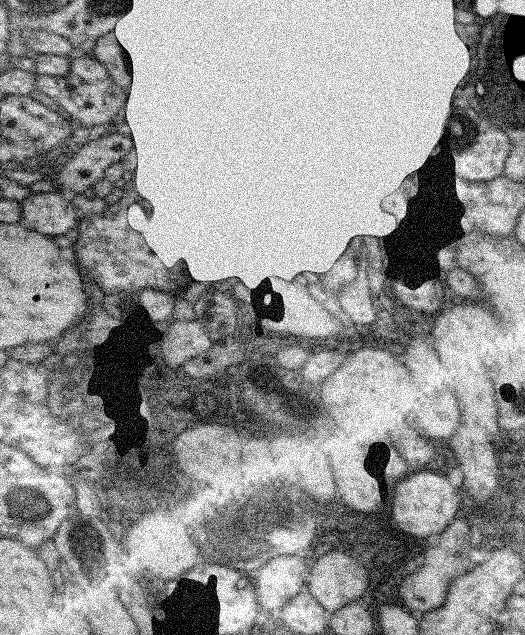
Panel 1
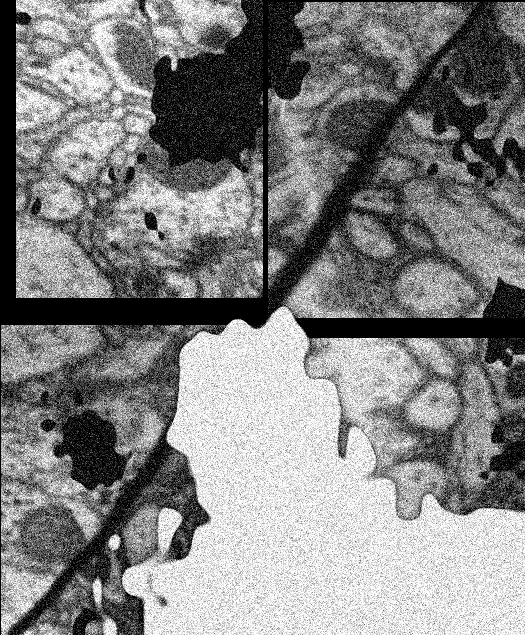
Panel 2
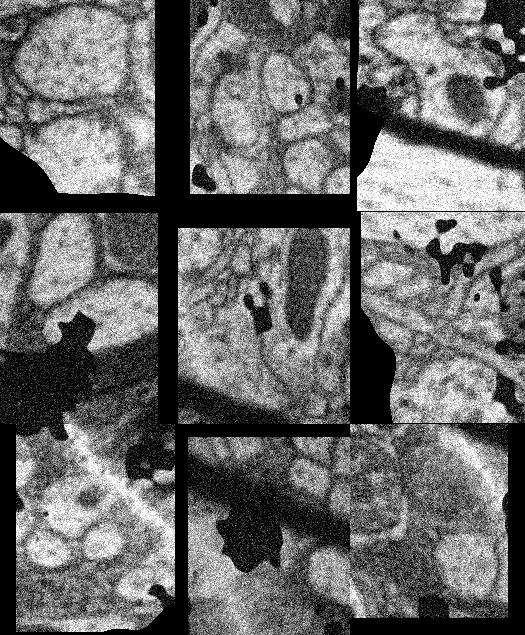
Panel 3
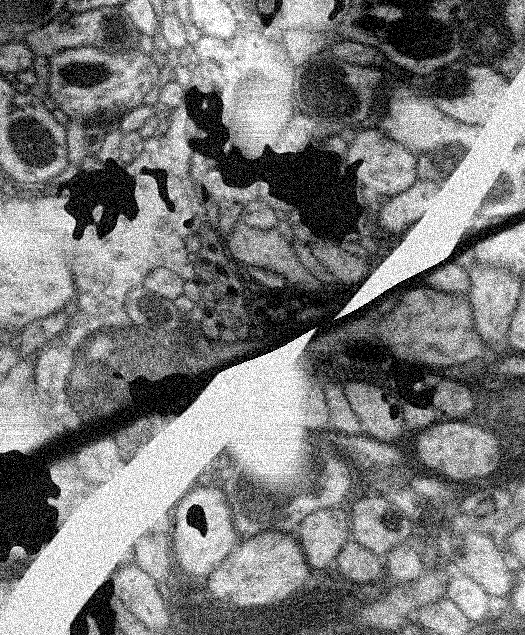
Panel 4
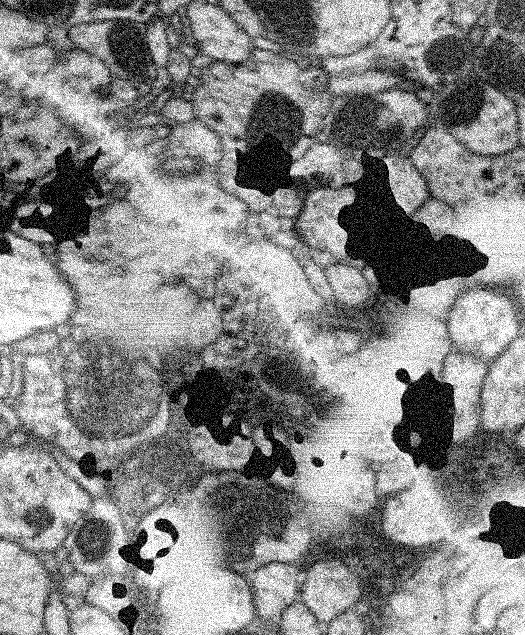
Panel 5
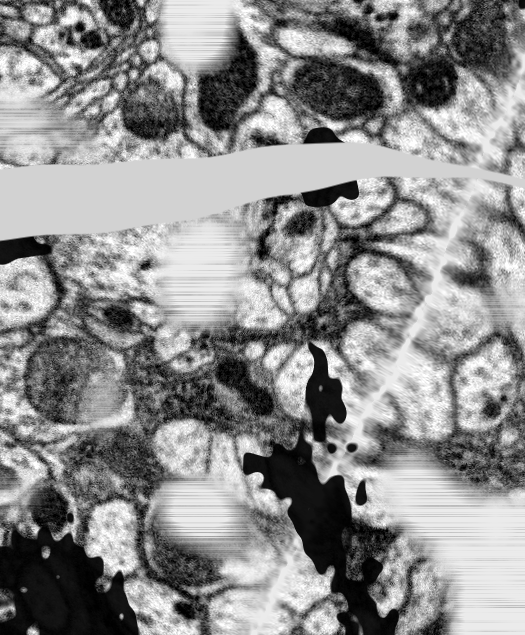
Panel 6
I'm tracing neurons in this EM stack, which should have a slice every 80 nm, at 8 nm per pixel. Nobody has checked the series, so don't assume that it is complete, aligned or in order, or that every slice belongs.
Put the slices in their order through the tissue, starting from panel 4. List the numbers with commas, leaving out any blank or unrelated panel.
4, 3, 5, 6, 1, 2

